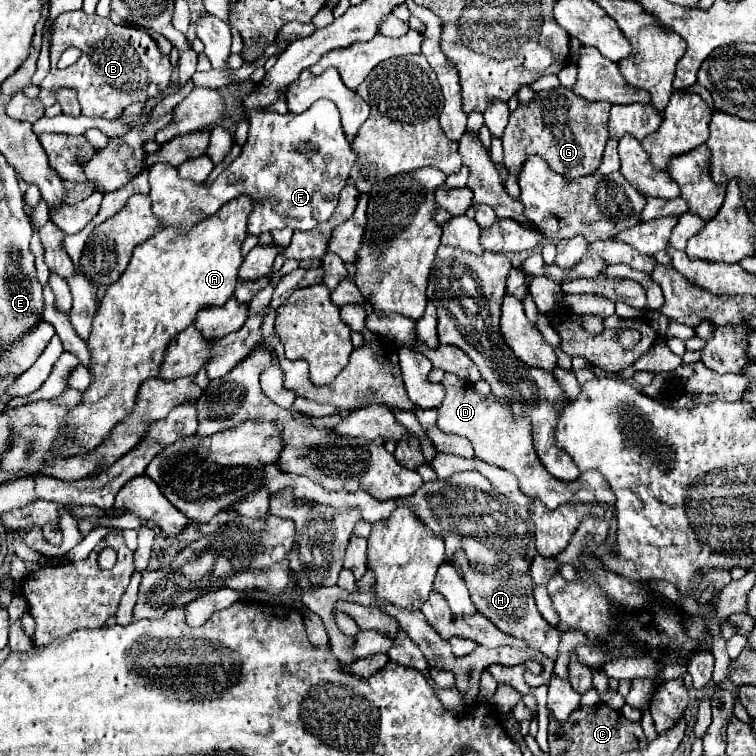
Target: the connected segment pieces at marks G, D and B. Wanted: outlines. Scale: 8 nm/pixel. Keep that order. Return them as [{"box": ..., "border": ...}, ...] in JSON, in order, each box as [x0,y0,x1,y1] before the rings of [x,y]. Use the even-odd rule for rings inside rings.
[{"box":[503,87,609,179],"border":[[[565,87],[539,91],[529,105],[519,105],[509,115],[507,129],[503,133],[507,169],[518,178],[525,158],[531,153],[537,153],[547,159],[555,173],[561,173],[569,179],[591,175],[601,165],[603,149],[609,139],[609,109],[609,103],[589,103]]]},{"box":[437,373,613,509],"border":[[[445,373],[443,378],[445,385],[445,399],[439,405],[439,419],[437,419],[437,427],[443,433],[455,433],[461,437],[467,437],[473,443],[475,455],[495,467],[501,467],[505,471],[511,471],[517,481],[519,481],[519,489],[523,495],[527,497],[537,497],[541,499],[549,509],[559,507],[561,503],[593,503],[593,501],[601,501],[601,503],[613,503],[613,493],[609,491],[609,487],[605,487],[605,479],[601,473],[597,471],[585,471],[579,475],[577,481],[559,481],[557,477],[549,475],[545,471],[545,467],[541,465],[541,461],[537,459],[535,447],[533,447],[533,439],[531,439],[531,423],[525,417],[515,419],[509,411],[509,403],[507,399],[495,399],[493,395],[489,397],[481,397],[473,385],[469,385],[463,379],[457,379],[457,375],[449,375]]]},{"box":[39,11,171,119],"border":[[[69,11],[55,19],[51,27],[51,71],[41,83],[39,99],[45,107],[55,103],[53,89],[67,87],[77,91],[81,115],[117,119],[131,103],[145,103],[171,85],[169,59],[161,55],[157,43],[137,27],[115,25],[97,13],[85,15],[83,11]],[[67,47],[81,49],[77,63],[61,71],[57,61]]]}]

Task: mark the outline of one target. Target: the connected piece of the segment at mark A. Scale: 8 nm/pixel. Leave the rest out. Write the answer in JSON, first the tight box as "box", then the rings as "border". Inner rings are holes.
{"box":[55,195,253,457],"border":[[[239,195],[237,199],[225,203],[221,211],[207,215],[205,219],[195,223],[189,231],[181,233],[177,227],[161,227],[151,239],[135,247],[125,273],[121,275],[119,281],[109,285],[107,297],[103,297],[95,313],[93,329],[87,339],[87,347],[93,359],[91,373],[95,381],[83,393],[81,405],[77,405],[67,415],[67,425],[75,429],[73,433],[75,441],[69,445],[61,445],[57,439],[55,445],[63,447],[59,455],[71,457],[71,455],[77,455],[81,451],[91,451],[97,445],[101,445],[103,439],[109,435],[111,427],[129,415],[139,385],[149,377],[157,377],[157,371],[159,371],[159,365],[161,365],[161,359],[169,341],[179,331],[187,329],[193,323],[201,307],[223,305],[233,295],[235,285],[237,285],[237,271],[243,263],[241,243],[247,237],[247,217],[251,209],[253,209],[253,199]]]}

